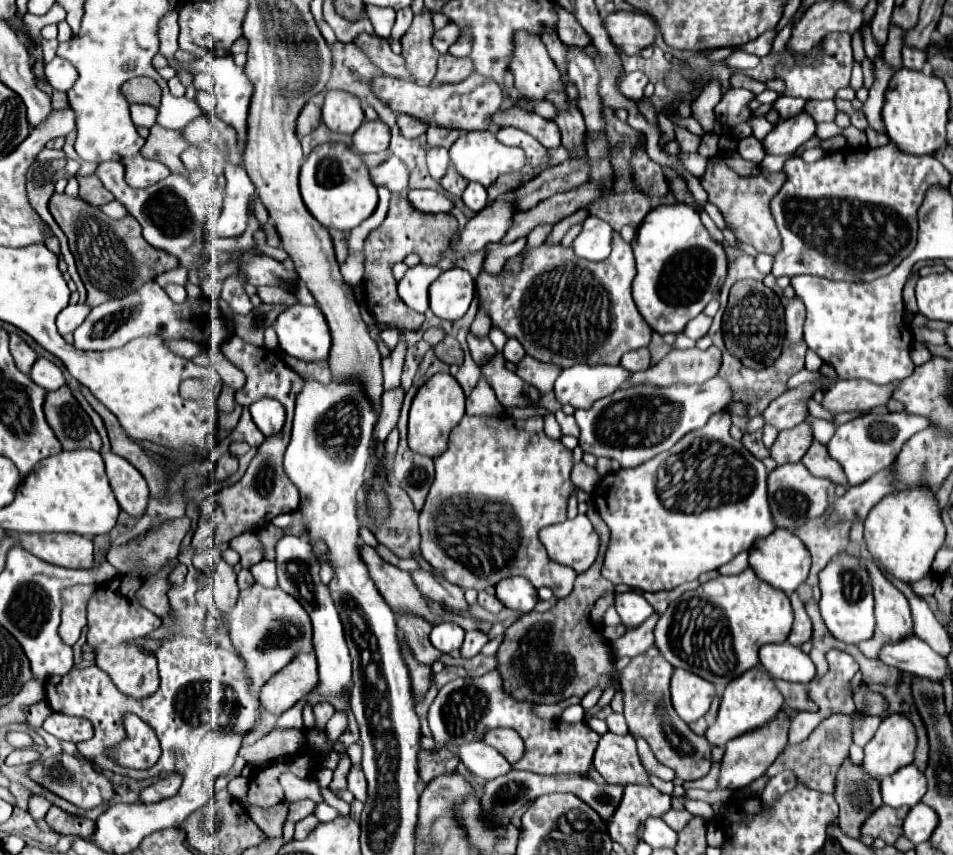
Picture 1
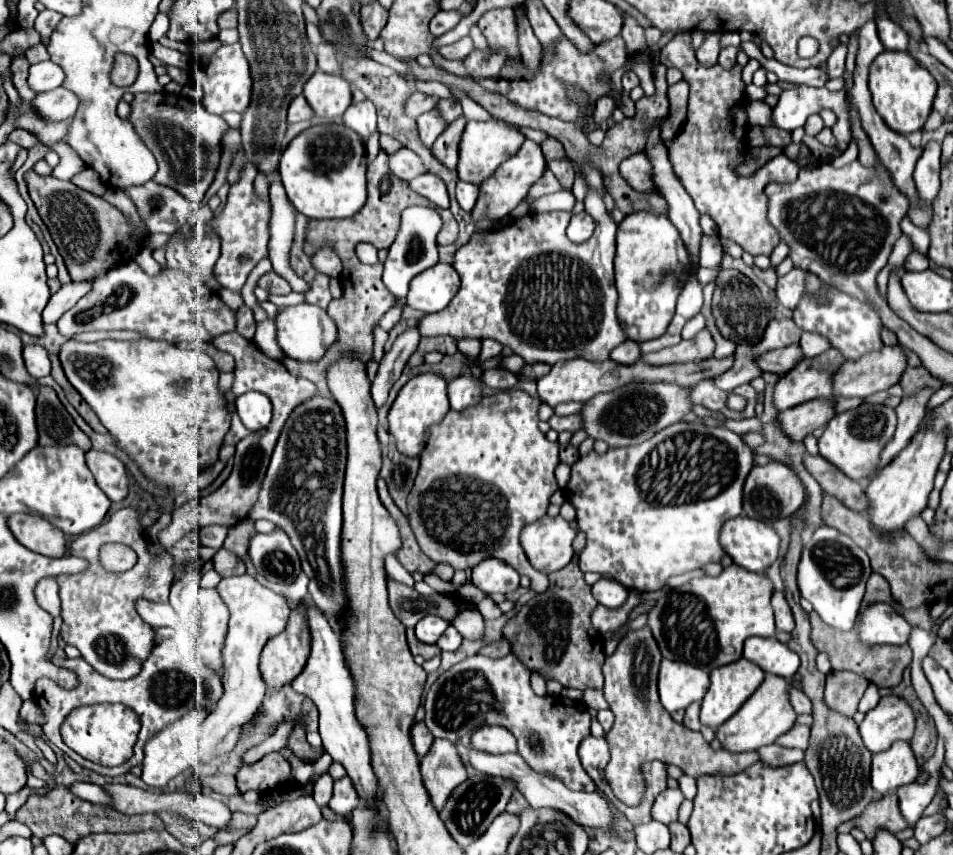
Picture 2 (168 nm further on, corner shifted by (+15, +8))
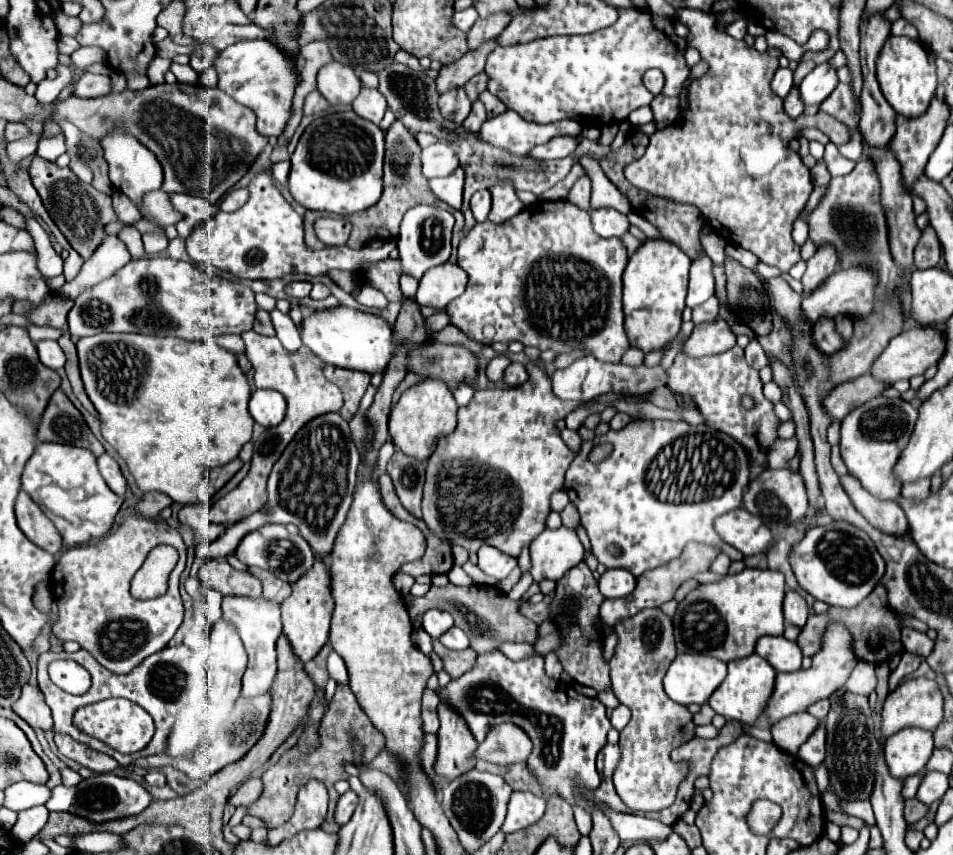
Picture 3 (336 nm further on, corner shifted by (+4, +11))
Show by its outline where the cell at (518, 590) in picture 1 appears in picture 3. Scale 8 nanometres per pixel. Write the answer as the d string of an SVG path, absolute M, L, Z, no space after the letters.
M483 545L483 549L477 551L477 557L479 557L479 569L491 577L495 577L497 581L505 579L513 567L517 565L517 559L515 557L509 557L509 555L503 555L499 549L495 547L489 547L489 545Z

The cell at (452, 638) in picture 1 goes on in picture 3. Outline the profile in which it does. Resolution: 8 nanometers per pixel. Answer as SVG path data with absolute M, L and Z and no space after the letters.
M429 609L427 613L423 613L423 629L433 637L439 639L445 631L449 631L453 627L453 617L447 611L441 609Z

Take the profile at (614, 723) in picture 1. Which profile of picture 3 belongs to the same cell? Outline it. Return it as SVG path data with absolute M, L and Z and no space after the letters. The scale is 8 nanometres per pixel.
M619 705L619 707L613 711L613 715L611 715L611 725L613 725L617 731L621 731L621 729L629 723L629 717L631 717L631 711L629 711L625 705Z

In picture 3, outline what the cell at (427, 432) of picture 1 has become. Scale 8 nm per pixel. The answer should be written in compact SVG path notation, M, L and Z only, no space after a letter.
M433 379L419 381L417 385L409 387L401 395L401 399L391 411L391 417L389 417L391 441L399 451L407 453L409 457L415 457L421 461L429 459L431 453L435 451L439 437L455 431L455 425L457 425L455 415L457 415L457 403L453 399L451 389L443 381L433 381Z

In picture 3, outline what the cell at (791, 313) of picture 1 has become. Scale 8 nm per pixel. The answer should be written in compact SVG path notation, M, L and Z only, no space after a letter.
M821 245L817 249L817 253L807 261L807 271L801 279L805 285L805 291L817 289L821 285L821 281L825 281L829 275L833 275L837 269L837 261L839 261L839 257L835 257L835 249L831 249L831 245Z

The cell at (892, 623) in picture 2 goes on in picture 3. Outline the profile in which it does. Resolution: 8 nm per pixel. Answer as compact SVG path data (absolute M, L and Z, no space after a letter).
M903 629L901 631L901 637L903 637L905 651L915 653L915 655L921 655L921 657L929 657L931 655L935 641L929 639L925 633L919 633L915 629Z

